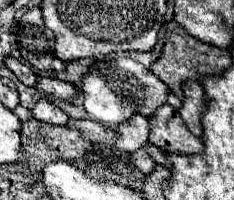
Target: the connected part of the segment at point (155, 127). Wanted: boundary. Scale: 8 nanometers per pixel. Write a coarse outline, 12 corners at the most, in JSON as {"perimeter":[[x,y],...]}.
{"perimeter":[[171,105],[149,117],[151,143],[163,153],[197,155],[195,137]]}

